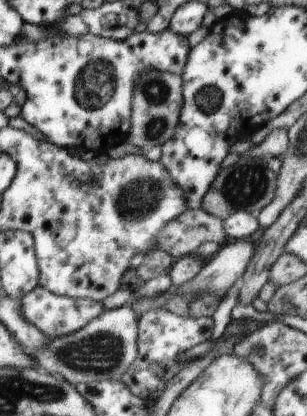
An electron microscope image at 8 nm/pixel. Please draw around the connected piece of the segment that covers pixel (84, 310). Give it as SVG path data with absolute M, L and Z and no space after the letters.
M40 286L31 290L21 298L22 314L24 318L33 324L40 332L50 338L62 338L78 332L89 322L98 318L105 311L99 301L85 298L72 298L65 295L55 295Z

